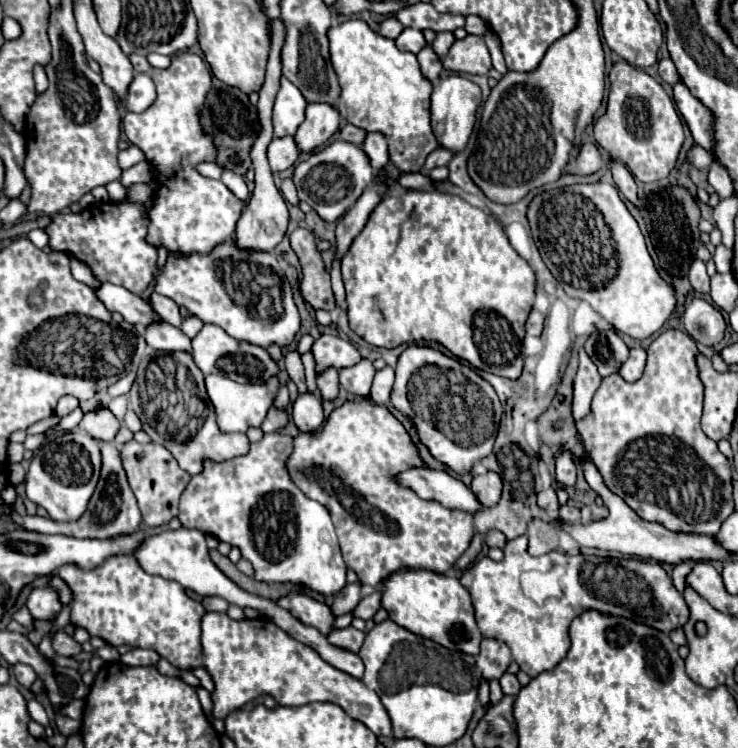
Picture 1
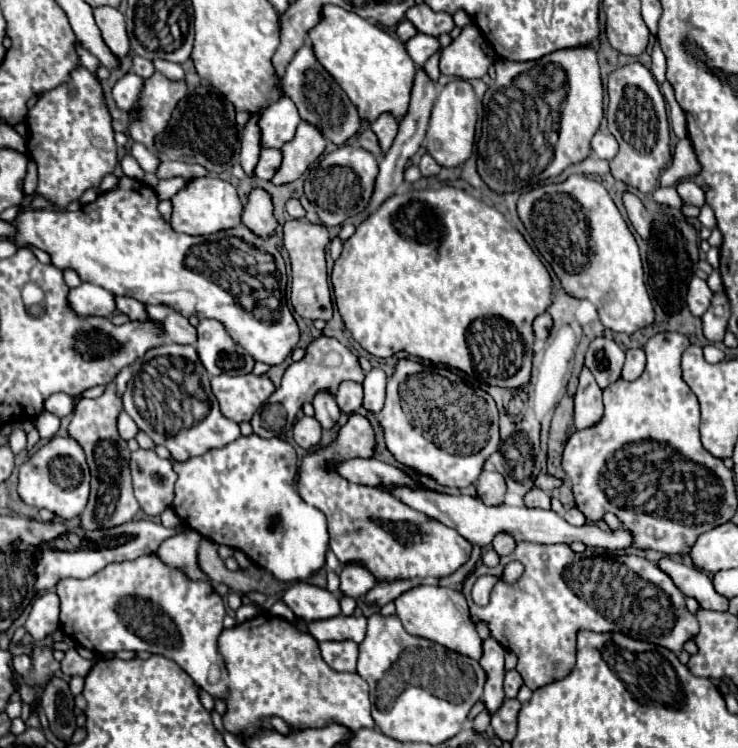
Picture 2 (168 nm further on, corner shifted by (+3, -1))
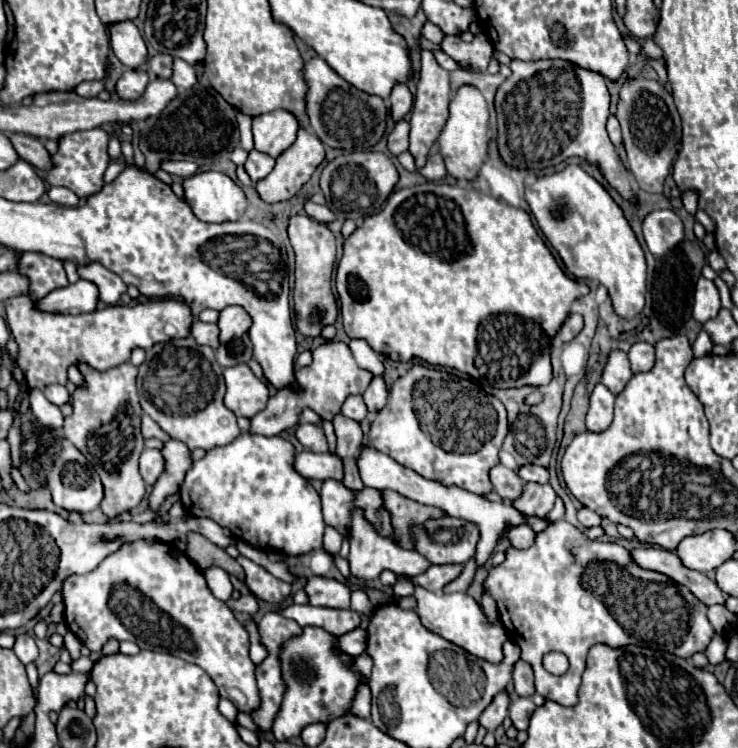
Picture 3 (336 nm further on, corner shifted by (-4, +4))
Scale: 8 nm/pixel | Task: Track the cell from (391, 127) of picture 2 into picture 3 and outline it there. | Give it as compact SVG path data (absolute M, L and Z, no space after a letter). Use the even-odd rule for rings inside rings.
M400 82L400 84L396 84L396 86L392 88L390 100L392 100L392 108L390 108L392 118L394 118L394 120L402 120L404 114L410 112L414 98L412 98L412 92L410 92L408 84L406 84L406 82Z

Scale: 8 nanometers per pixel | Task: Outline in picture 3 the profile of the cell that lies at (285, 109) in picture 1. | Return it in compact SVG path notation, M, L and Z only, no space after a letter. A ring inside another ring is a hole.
M274 110L256 116L252 120L252 132L254 132L254 150L278 158L284 150L288 150L294 144L298 120L286 110Z

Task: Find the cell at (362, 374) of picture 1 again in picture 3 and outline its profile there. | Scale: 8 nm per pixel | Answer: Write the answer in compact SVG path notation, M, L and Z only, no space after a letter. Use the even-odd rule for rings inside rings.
M348 396L344 406L342 406L342 414L360 422L366 418L366 406L364 406L364 400L362 396Z

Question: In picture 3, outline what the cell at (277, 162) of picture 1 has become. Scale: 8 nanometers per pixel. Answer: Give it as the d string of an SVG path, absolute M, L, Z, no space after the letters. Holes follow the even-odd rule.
M252 150L252 152L248 154L248 160L244 162L244 170L246 170L248 176L252 178L252 182L258 182L258 180L266 178L266 176L272 172L274 162L276 162L276 160L270 158L268 154L260 154L260 152Z

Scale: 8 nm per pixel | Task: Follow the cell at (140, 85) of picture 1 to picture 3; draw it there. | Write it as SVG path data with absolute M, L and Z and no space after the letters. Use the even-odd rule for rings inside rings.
M126 70L120 80L116 82L114 90L122 100L140 98L148 86L148 72L146 70Z

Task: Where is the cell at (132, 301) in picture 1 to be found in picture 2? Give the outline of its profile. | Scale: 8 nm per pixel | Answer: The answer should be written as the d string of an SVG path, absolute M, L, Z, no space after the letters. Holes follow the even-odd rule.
M81 283L69 291L69 303L79 315L109 317L115 311L115 295L97 287L95 283Z

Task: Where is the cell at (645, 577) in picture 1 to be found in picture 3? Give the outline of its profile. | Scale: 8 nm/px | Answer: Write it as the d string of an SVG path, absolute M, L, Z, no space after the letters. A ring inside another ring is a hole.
M566 520L552 522L536 536L534 546L526 550L510 546L506 550L506 560L488 572L484 590L488 590L496 600L500 622L504 624L508 638L522 648L522 658L532 664L536 676L536 692L542 694L546 700L554 700L562 706L574 706L578 702L580 676L586 666L588 650L594 644L606 644L612 648L628 644L662 646L664 652L688 660L696 652L704 652L714 636L714 630L710 630L710 622L706 618L706 606L686 586L680 584L674 586L674 582L664 574L638 568L626 548L614 542L590 540ZM598 564L612 564L616 568L616 576L614 574L612 576L602 574L600 578L586 576L586 572L592 566L598 568ZM552 650L558 650L568 656L570 668L562 676L554 676L542 666L542 656Z

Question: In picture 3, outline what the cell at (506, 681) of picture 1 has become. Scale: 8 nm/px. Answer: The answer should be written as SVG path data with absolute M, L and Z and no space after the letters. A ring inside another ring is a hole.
M518 660L514 666L514 686L516 686L516 694L518 696L532 696L536 692L534 688L534 672L532 666L528 666L528 662Z

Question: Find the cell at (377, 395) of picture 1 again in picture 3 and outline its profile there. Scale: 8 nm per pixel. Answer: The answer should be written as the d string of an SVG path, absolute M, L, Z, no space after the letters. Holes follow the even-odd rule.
M374 378L364 392L364 404L368 412L374 416L378 410L382 410L386 406L386 398L388 398L388 390L384 378Z

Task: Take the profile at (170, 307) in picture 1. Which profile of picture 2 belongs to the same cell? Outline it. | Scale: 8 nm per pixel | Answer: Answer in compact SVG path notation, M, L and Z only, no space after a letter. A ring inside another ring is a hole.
M179 313L167 315L167 317L163 319L163 327L165 327L165 333L169 335L169 339L171 339L173 343L193 345L195 339L197 339L195 327L187 321L187 317L183 317L183 315L179 315Z

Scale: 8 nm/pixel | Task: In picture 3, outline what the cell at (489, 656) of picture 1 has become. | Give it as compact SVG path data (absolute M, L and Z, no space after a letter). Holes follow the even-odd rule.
M500 692L492 700L492 704L480 714L480 718L478 718L480 726L484 726L488 732L494 732L502 724L502 720L508 716L508 706L510 706L508 694L506 692Z

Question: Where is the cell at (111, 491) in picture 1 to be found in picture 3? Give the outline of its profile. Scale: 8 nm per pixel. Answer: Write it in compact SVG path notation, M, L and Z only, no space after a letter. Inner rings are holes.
M78 362L78 370L82 372L84 386L78 386L70 396L74 412L64 418L62 434L90 460L102 478L104 500L100 508L108 518L114 518L120 512L128 512L138 506L146 492L146 484L138 472L138 456L144 448L140 432L142 408L136 388L138 368L132 362L122 362L112 370L100 372L92 370L92 366L84 366L84 362Z

